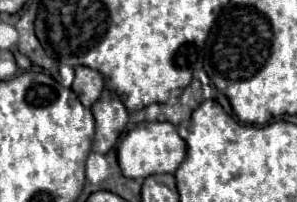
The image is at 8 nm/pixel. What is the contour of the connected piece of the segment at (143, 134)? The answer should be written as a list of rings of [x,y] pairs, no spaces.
[[[143,121],[133,131],[125,135],[125,139],[117,147],[117,159],[119,167],[125,177],[137,179],[137,177],[149,177],[157,173],[175,173],[175,169],[181,165],[187,153],[187,143],[179,137],[177,127],[167,121]]]

